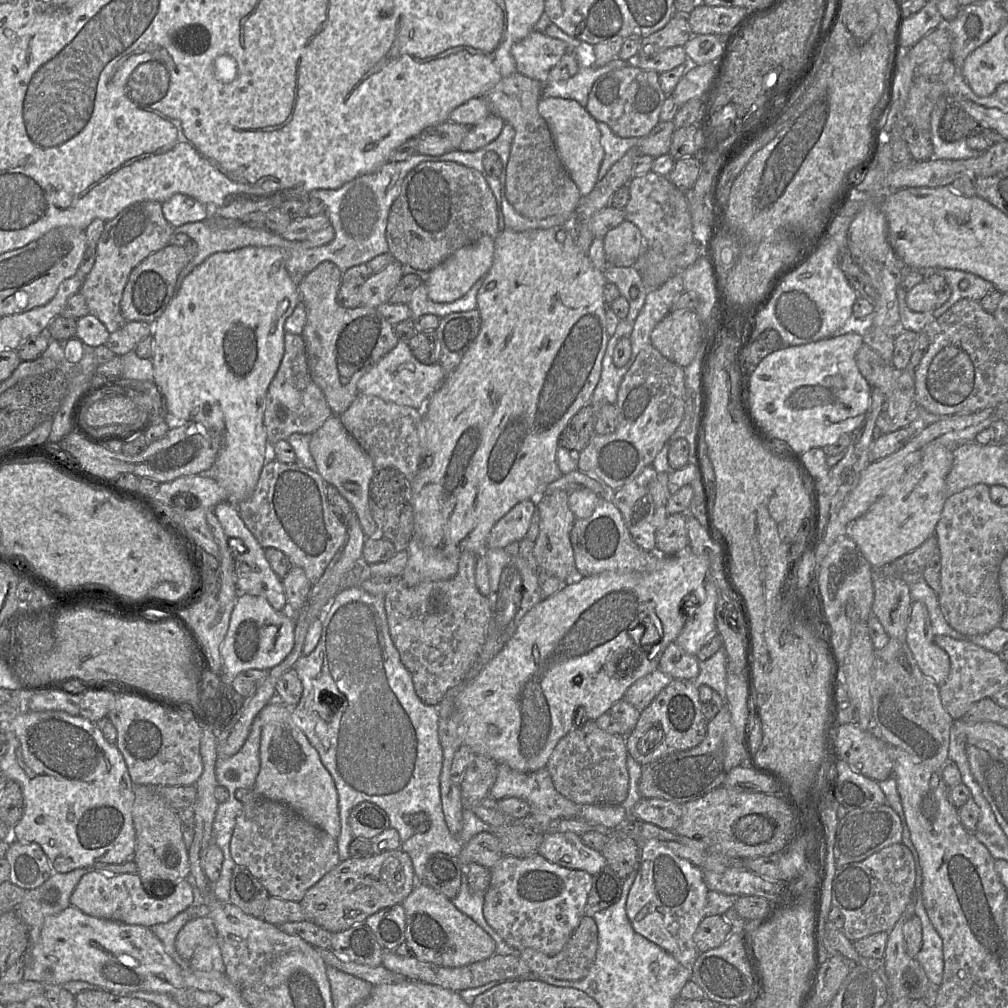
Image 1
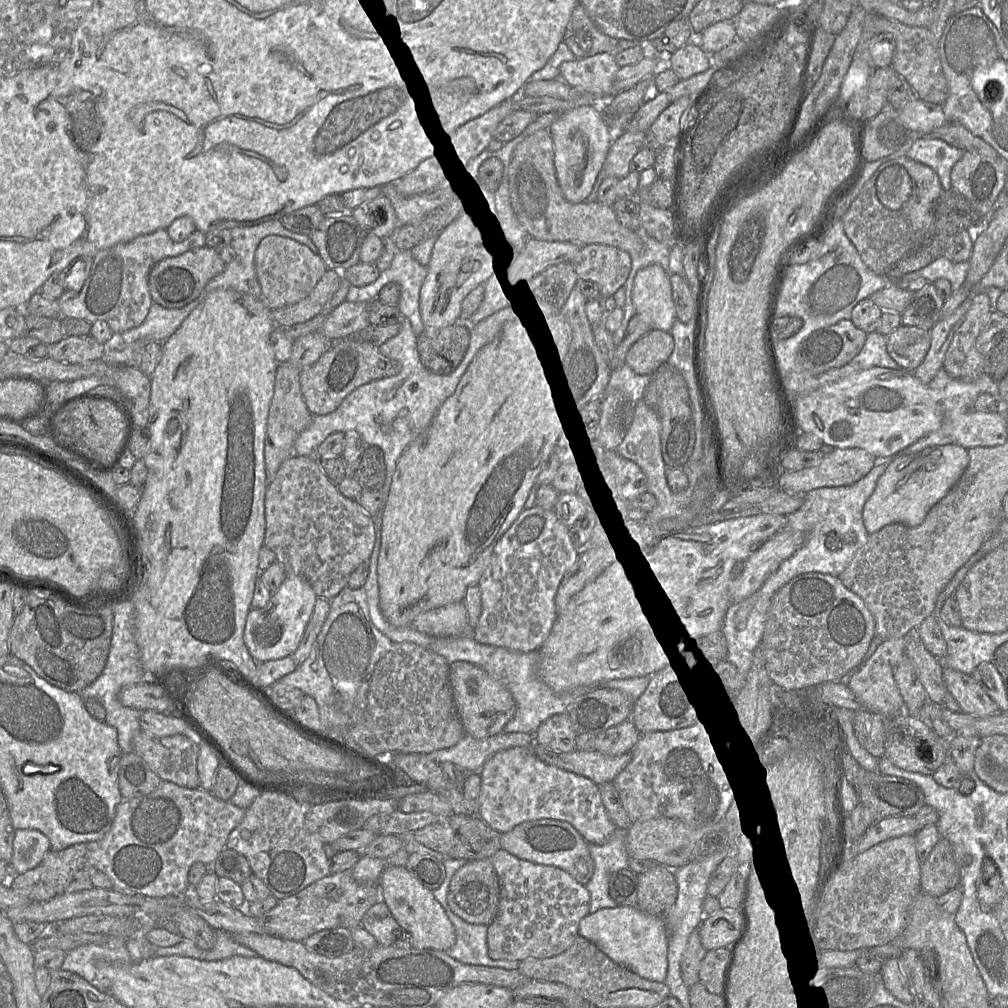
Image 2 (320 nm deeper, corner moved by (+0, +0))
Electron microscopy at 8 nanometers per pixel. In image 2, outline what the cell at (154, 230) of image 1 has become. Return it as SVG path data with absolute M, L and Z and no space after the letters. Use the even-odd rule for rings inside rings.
M159 229L101 250L88 260L88 275L82 289L79 292L64 291L58 299L61 316L82 319L91 324L105 321L115 335L136 328L144 322L153 302L148 289L151 268L164 258L203 246L205 234L197 230L181 242L173 242L166 229Z

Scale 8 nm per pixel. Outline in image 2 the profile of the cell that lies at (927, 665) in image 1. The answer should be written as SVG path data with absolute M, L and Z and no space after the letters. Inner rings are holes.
M946 666L943 667L942 675L947 691L957 701L963 713L983 718L1000 712L997 704L971 675Z

